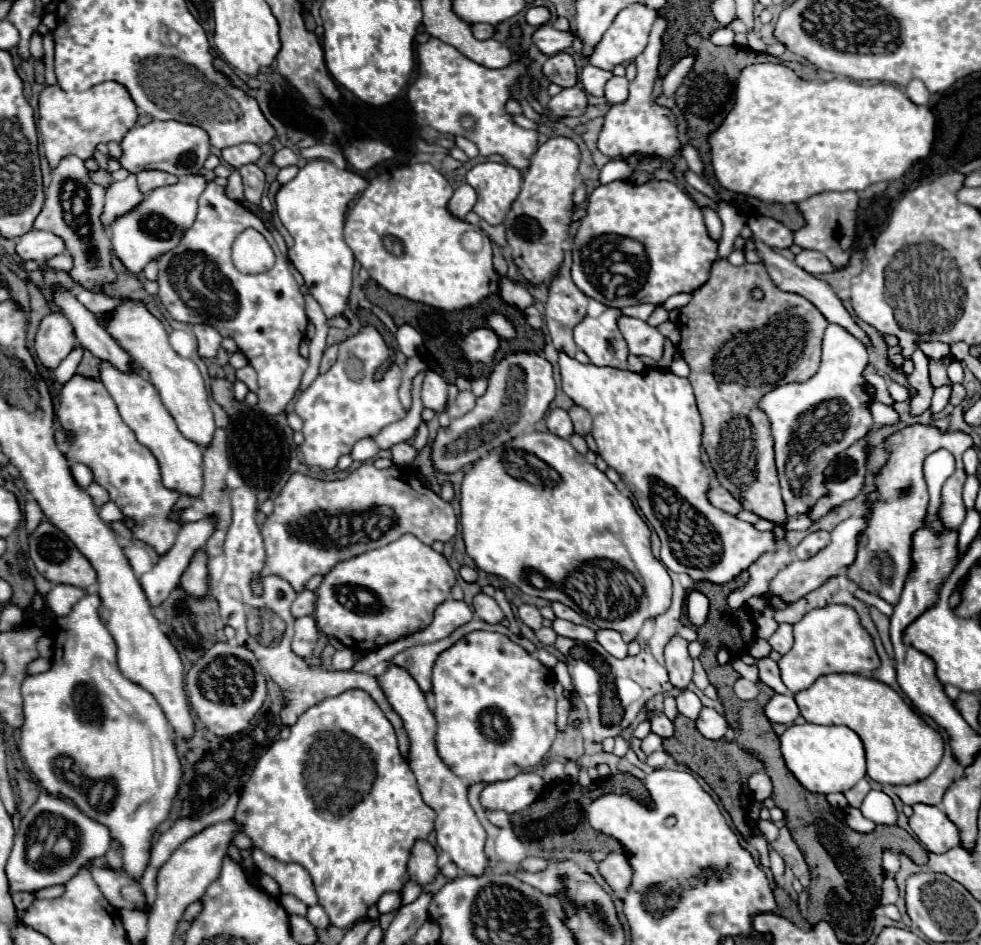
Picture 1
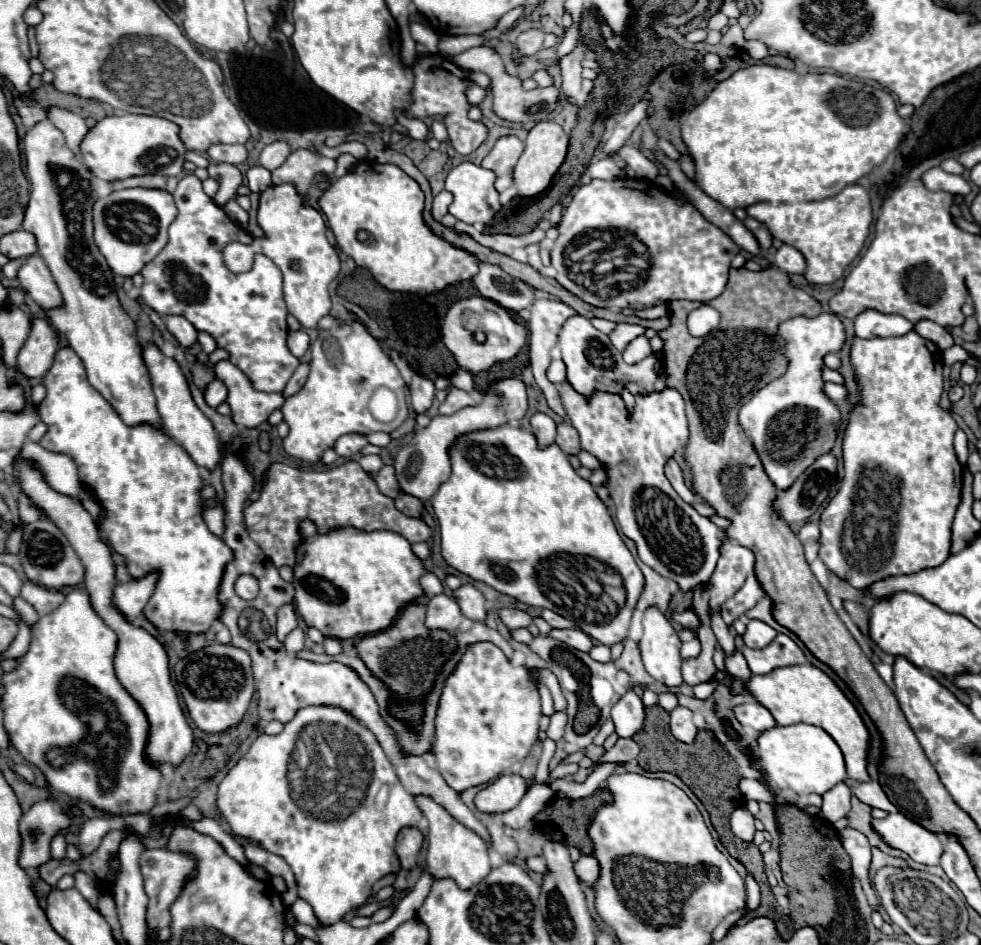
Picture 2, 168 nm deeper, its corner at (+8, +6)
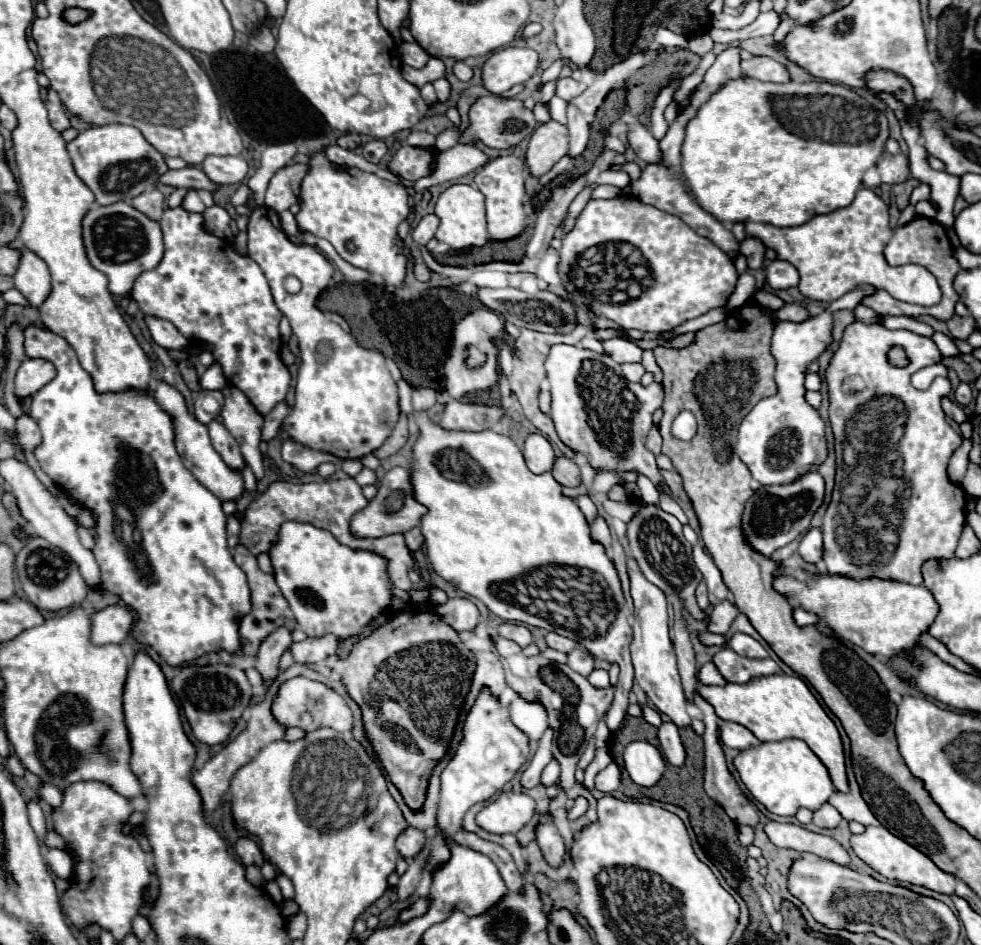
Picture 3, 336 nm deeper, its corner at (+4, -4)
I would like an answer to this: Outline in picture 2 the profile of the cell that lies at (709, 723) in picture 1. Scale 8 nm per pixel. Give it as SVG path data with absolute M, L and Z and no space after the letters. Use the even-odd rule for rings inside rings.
M678 706L676 710L670 712L670 728L672 728L672 734L676 740L686 742L686 744L694 742L698 728L696 728L692 716L694 716L694 712L684 706Z

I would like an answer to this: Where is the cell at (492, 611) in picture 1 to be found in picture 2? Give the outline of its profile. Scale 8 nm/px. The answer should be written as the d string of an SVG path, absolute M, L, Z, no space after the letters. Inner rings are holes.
M464 584L458 590L454 590L454 598L456 598L456 602L466 618L480 620L480 622L486 620L486 606L484 606L486 598L478 588Z

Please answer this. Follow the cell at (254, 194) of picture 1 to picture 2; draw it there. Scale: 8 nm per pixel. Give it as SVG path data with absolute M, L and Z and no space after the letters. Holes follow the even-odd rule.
M210 164L208 172L212 178L216 178L220 182L220 190L216 192L214 202L218 206L224 206L242 186L244 174L234 164Z

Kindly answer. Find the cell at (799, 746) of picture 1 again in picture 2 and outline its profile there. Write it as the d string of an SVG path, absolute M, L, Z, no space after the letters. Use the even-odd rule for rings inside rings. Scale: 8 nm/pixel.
M814 724L774 726L762 732L758 738L758 758L768 780L778 790L792 790L796 794L824 794L846 778L846 764L840 746L824 728Z

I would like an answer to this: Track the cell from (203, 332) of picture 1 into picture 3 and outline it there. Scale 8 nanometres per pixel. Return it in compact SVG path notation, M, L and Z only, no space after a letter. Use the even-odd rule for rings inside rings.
M146 316L144 318L152 340L162 346L162 348L174 348L174 350L182 350L184 346L188 346L188 340L184 336L180 336L180 332L176 330L176 326L168 320L156 318L156 316Z

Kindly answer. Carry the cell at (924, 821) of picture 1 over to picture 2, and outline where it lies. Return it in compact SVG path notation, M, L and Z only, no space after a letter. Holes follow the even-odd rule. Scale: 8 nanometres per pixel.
M894 812L888 818L874 820L872 824L890 846L900 848L912 860L928 866L940 864L940 856L944 850L940 836L918 824L912 816Z

